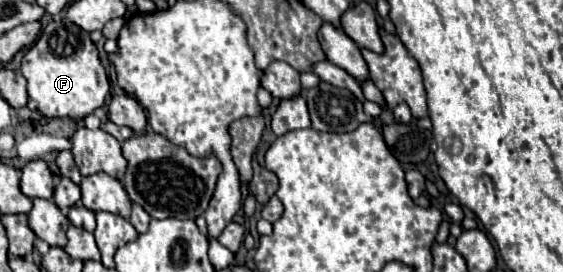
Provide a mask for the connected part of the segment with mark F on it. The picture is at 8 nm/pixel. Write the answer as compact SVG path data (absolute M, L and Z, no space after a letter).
M47 24L35 44L25 52L21 72L27 80L29 98L35 100L37 110L47 118L81 120L101 108L109 96L109 80L101 66L97 48L89 34L75 24Z

